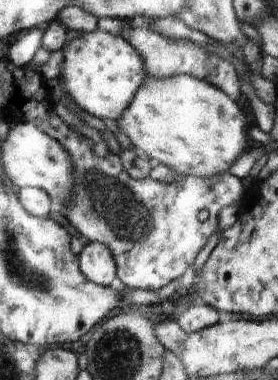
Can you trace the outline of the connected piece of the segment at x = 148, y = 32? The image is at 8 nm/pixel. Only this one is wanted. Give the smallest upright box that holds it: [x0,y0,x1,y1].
[121,16,241,100]

